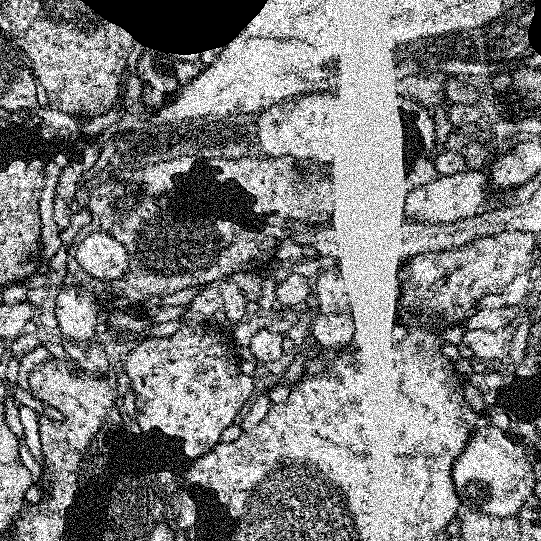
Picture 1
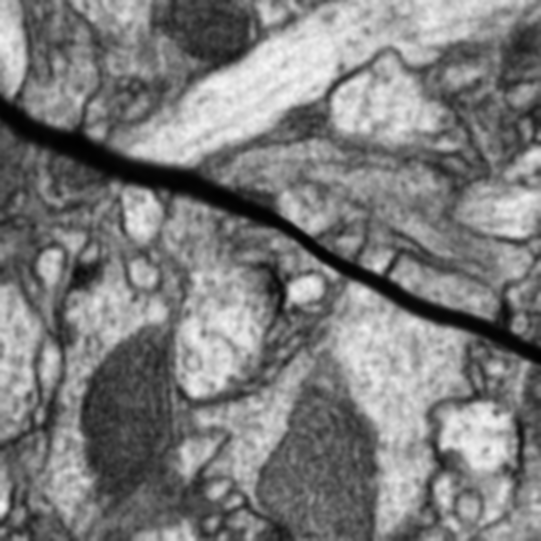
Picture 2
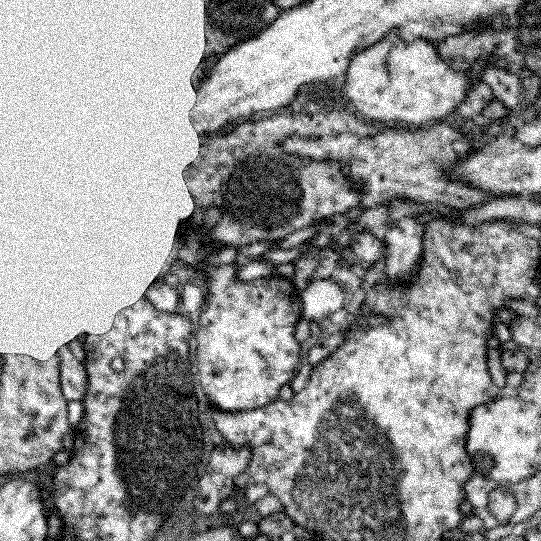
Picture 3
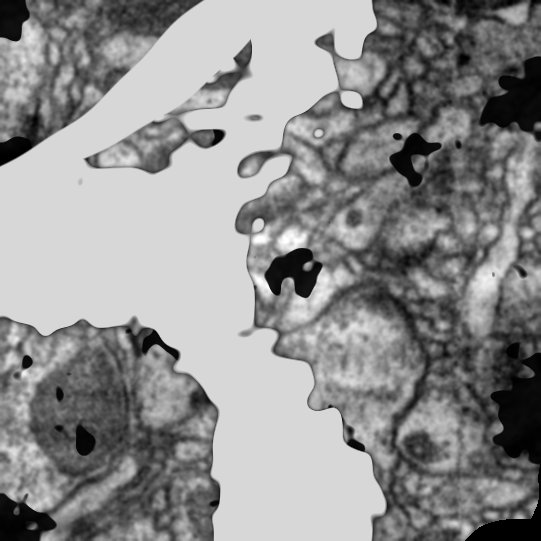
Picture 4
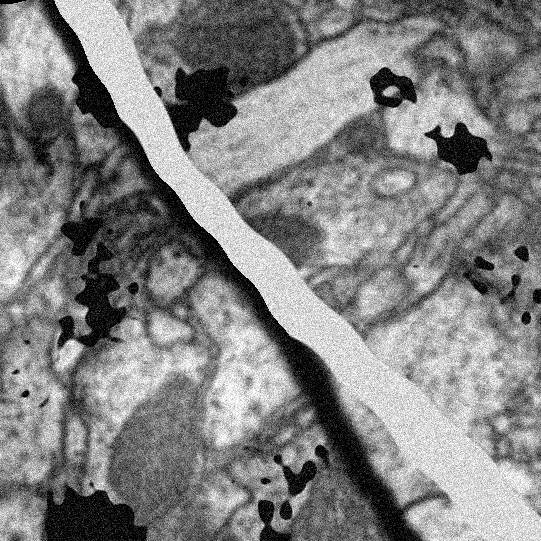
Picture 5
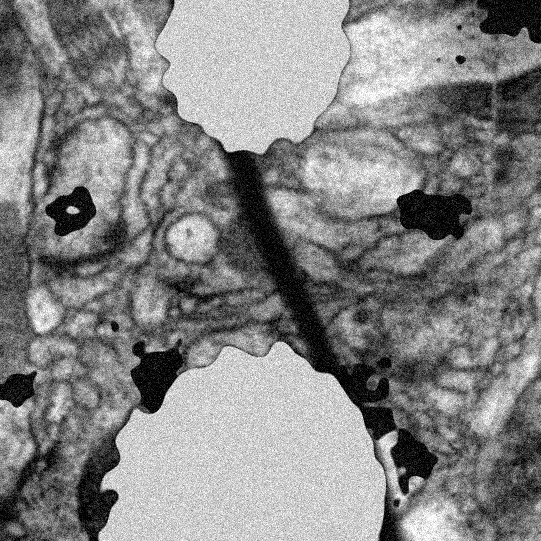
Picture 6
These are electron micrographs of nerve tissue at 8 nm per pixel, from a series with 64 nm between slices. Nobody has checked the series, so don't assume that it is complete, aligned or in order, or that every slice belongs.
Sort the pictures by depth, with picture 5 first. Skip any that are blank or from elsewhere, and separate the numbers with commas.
5, 2, 3, 1, 6, 4

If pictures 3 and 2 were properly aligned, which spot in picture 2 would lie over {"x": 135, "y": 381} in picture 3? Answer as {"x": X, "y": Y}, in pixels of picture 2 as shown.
{"x": 108, "y": 366}

